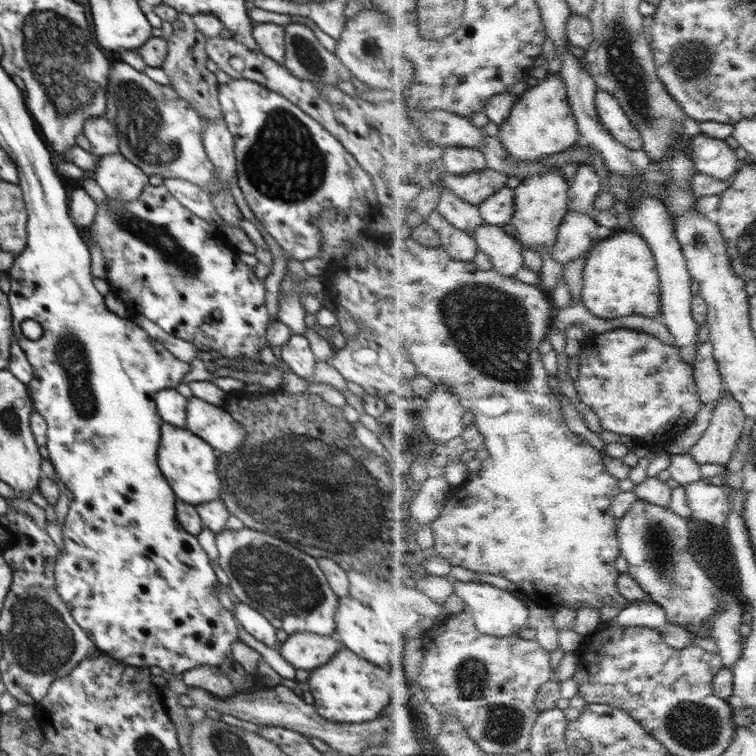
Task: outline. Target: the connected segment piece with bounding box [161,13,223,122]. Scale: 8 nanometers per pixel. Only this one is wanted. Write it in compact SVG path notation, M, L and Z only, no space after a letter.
M178 13L177 20L172 22L172 26L173 33L167 40L167 56L161 67L170 80L170 86L180 97L188 101L188 104L192 105L203 122L223 117L218 98L220 84L216 80L214 69L205 50L208 37L198 30L198 27L194 25L192 15L189 14Z

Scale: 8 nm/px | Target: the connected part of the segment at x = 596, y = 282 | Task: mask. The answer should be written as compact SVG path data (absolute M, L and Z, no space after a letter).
M619 230L596 241L586 258L583 300L595 316L603 319L642 314L660 320L664 312L663 280L650 243L636 230Z

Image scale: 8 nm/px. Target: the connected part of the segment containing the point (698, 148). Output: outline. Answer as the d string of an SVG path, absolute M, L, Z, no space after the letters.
M703 132L694 138L693 145L700 173L726 180L740 171L742 160L727 140L714 138Z

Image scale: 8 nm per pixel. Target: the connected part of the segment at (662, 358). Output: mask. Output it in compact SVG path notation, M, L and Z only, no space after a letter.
M626 326L610 329L596 338L596 348L590 350L590 344L585 346L580 358L580 378L575 382L580 400L602 419L604 430L630 436L648 450L667 450L692 425L705 404L694 368L683 359L681 349L666 344L662 338L650 335L646 330Z

